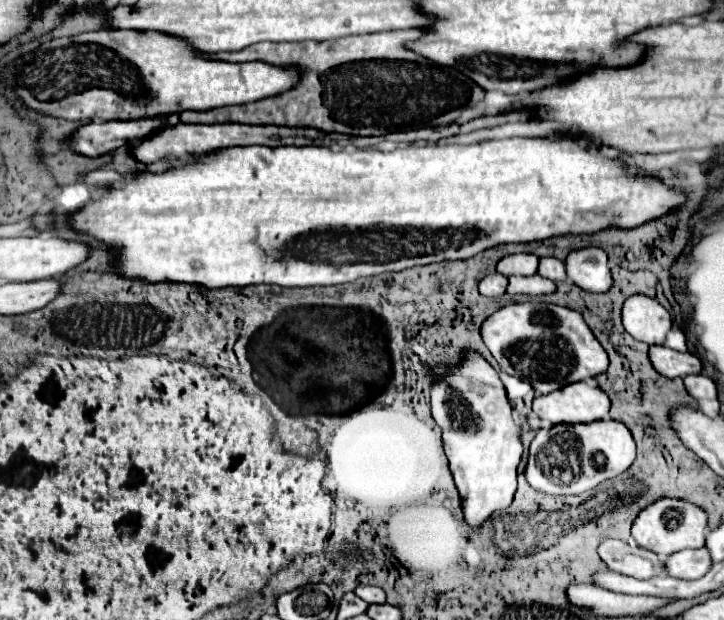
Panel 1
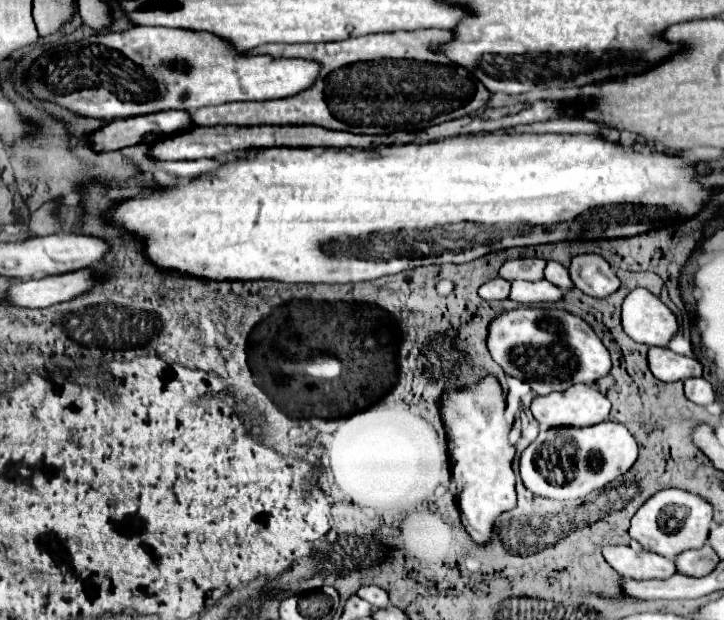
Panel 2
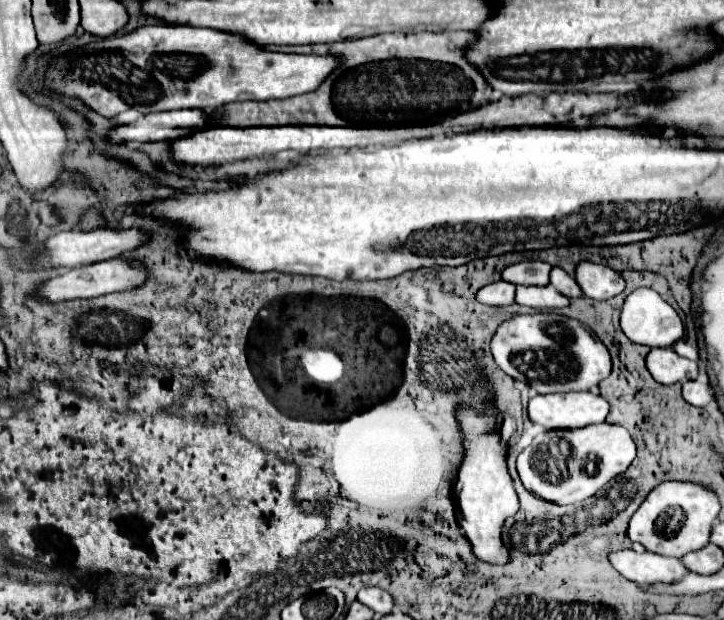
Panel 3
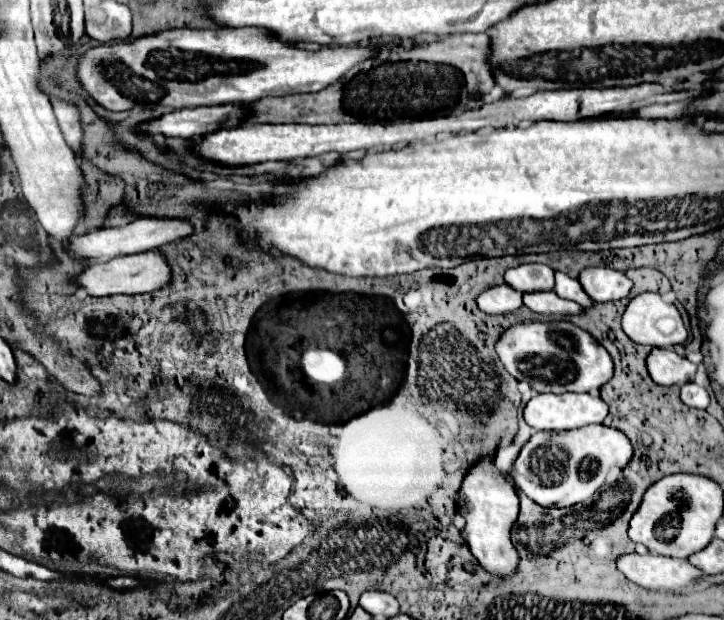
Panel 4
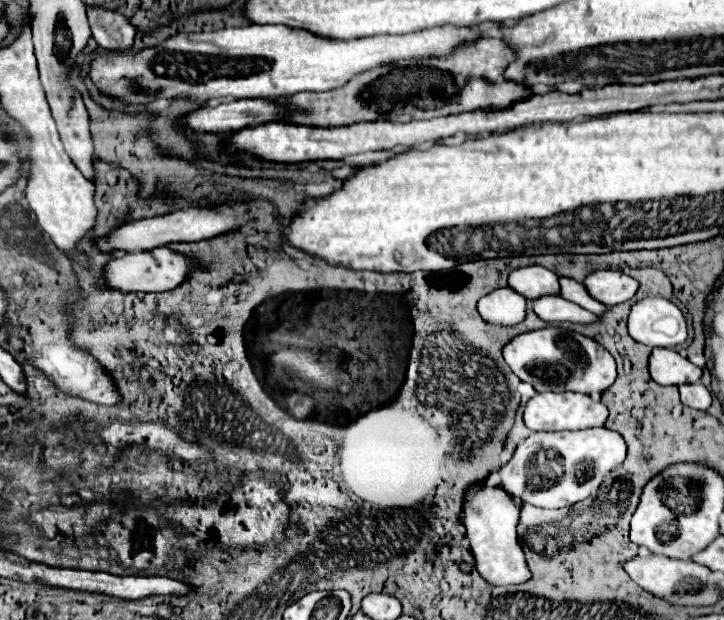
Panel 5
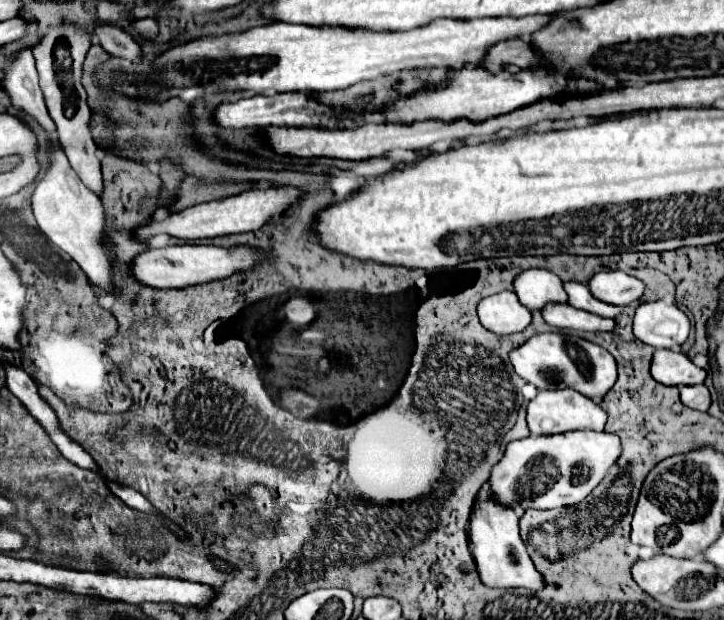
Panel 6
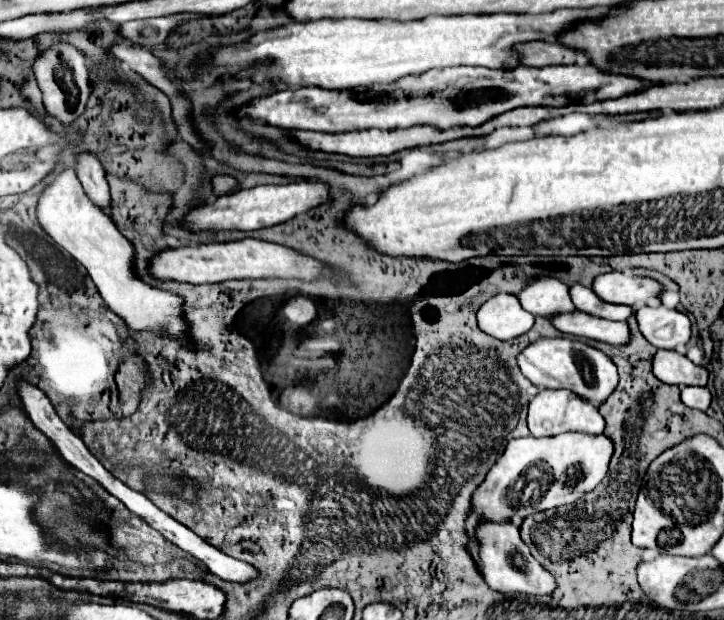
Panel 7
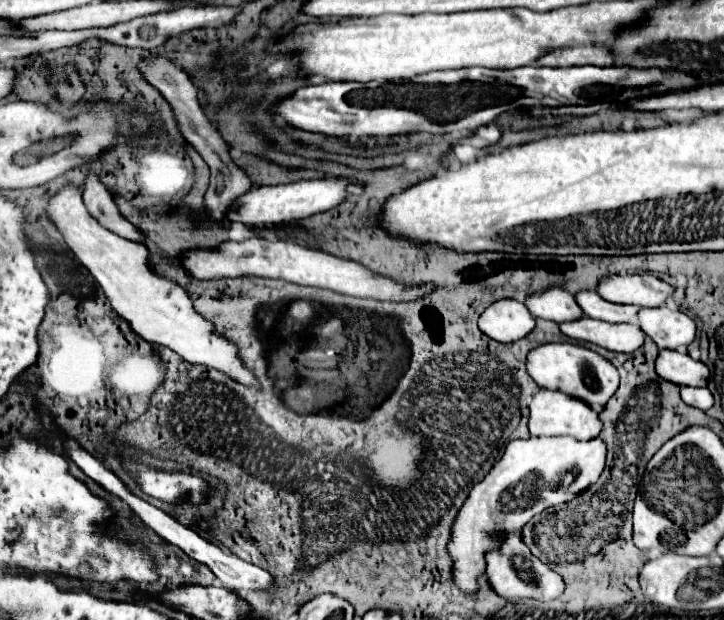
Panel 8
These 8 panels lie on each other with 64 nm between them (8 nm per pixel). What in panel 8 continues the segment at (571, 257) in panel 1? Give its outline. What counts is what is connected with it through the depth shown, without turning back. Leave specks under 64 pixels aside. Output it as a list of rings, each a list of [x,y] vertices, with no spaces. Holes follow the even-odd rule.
[[[626,274],[626,276],[604,276],[598,282],[596,292],[614,304],[634,304],[642,308],[662,306],[666,296],[674,288],[652,274]]]

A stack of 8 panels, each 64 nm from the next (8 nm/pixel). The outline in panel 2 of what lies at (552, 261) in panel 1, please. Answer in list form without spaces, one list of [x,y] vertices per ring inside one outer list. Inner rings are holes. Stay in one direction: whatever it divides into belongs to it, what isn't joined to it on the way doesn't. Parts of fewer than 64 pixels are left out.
[[[554,260],[546,262],[544,278],[546,278],[548,282],[556,284],[556,286],[558,286],[558,288],[562,288],[562,290],[574,288],[574,284],[572,284],[572,280],[570,280],[570,276],[568,276],[568,270],[566,270],[560,262],[554,262]]]

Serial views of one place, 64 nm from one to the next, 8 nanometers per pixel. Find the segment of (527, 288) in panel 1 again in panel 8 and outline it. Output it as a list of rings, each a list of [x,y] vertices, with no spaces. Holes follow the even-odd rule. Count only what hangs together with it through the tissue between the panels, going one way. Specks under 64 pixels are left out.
[[[582,316],[572,322],[558,324],[560,332],[572,340],[584,340],[608,348],[612,352],[632,352],[644,342],[644,332],[634,324],[610,324]]]

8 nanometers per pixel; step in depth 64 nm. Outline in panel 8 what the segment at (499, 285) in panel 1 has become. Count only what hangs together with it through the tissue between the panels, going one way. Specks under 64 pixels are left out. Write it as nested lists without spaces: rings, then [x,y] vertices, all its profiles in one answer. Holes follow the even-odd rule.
[[[512,298],[492,302],[478,318],[480,330],[498,342],[516,342],[534,330],[534,316]]]

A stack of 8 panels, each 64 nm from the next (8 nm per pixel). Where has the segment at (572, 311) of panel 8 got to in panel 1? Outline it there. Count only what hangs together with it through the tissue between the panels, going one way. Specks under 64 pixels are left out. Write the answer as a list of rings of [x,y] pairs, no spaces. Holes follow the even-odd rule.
[[[510,254],[496,264],[496,270],[504,276],[510,276],[510,274],[530,276],[530,274],[536,274],[536,268],[538,268],[538,258],[534,254]]]

